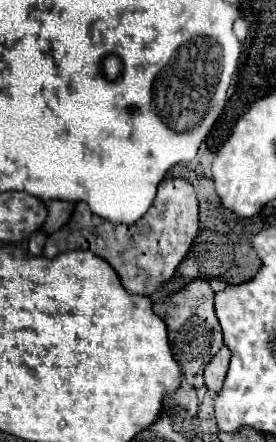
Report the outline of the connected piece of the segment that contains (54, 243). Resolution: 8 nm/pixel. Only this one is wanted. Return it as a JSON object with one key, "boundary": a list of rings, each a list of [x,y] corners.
{"boundary":[[[164,178],[158,186],[158,194],[144,218],[132,226],[112,224],[104,218],[96,218],[84,202],[78,202],[72,218],[64,228],[48,236],[44,256],[54,258],[66,250],[90,250],[112,264],[120,282],[128,294],[150,296],[164,282],[168,282],[178,264],[190,252],[198,234],[198,200],[190,182],[182,178]]]}

